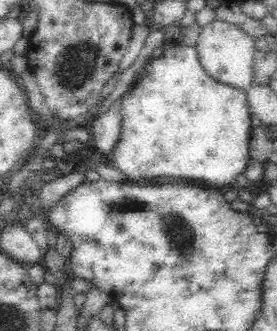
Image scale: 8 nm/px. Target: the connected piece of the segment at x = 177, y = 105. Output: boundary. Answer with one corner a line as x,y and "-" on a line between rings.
178,43
177,45
164,45
164,51
160,57
150,57
145,67
142,68
134,79
131,87
121,97
121,120
122,120
122,133
120,140
114,148
113,158
110,163
117,167
126,175
127,179
132,181
150,181
159,179
187,179
196,181
198,183
206,184
208,186
216,186
222,189
228,188
236,180
236,176
243,173
251,160
249,152
250,139
252,138
252,120
253,116
249,109
248,98
246,92
238,86
222,82
216,78
208,75
208,72
202,67
197,49
195,46
184,45

